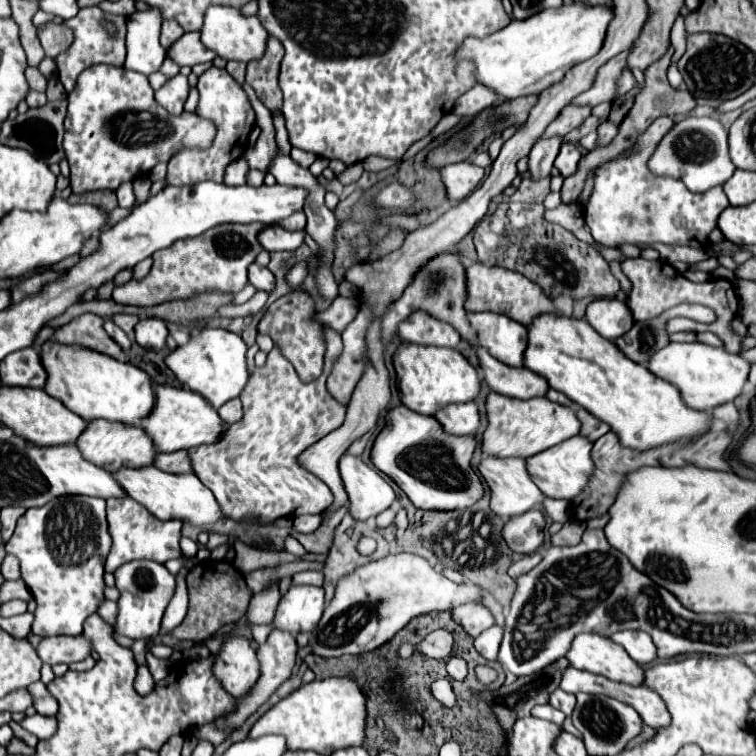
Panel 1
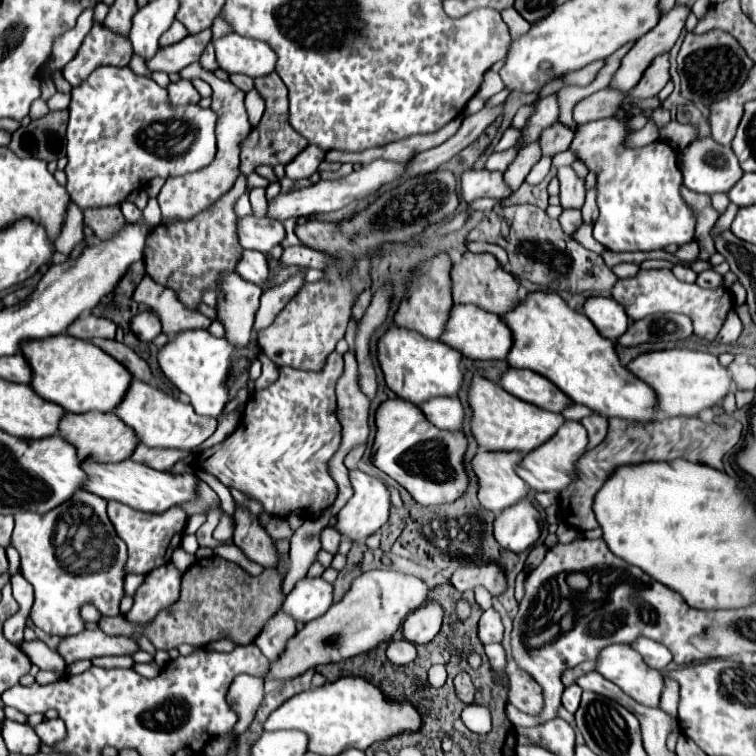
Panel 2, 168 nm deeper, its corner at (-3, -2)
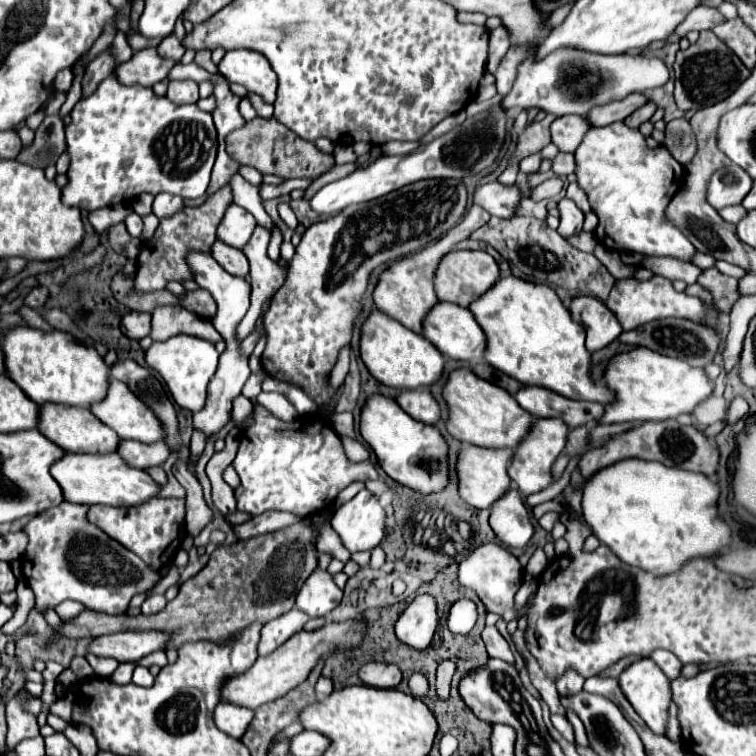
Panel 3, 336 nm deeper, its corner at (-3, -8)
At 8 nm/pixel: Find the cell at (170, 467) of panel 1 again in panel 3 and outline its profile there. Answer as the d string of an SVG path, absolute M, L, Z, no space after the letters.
M120 441L116 453L136 469L148 469L154 465L162 465L168 459L168 447L162 441L152 445L144 445L140 441Z

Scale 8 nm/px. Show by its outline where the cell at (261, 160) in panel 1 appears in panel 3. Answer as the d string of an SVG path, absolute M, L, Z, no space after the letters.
M240 165L238 173L240 173L250 185L260 185L260 183L262 183L262 175L260 175L258 171L254 171L252 167L244 167L244 165Z

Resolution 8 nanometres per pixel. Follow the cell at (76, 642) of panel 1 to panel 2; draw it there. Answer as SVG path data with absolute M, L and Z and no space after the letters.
M82 631L78 635L66 637L56 647L58 655L70 665L72 661L80 659L94 659L106 655L132 655L138 651L138 645L130 637L110 637L104 631Z

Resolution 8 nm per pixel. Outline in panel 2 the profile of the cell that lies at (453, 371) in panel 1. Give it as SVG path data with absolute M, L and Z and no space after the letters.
M390 327L378 341L378 361L384 371L386 385L404 401L414 405L426 403L432 397L456 397L464 383L460 369L462 355L442 341L428 341L420 333Z

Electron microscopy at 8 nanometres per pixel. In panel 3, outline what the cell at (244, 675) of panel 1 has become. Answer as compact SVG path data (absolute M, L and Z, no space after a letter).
M220 703L214 709L214 725L234 739L240 739L244 735L252 717L254 717L252 709L238 707L232 703Z

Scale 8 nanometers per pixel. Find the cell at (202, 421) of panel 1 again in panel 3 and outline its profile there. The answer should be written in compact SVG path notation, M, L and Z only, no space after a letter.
M114 377L108 379L108 393L100 405L92 405L92 413L108 425L120 439L136 439L142 443L162 441L164 431L156 415Z

